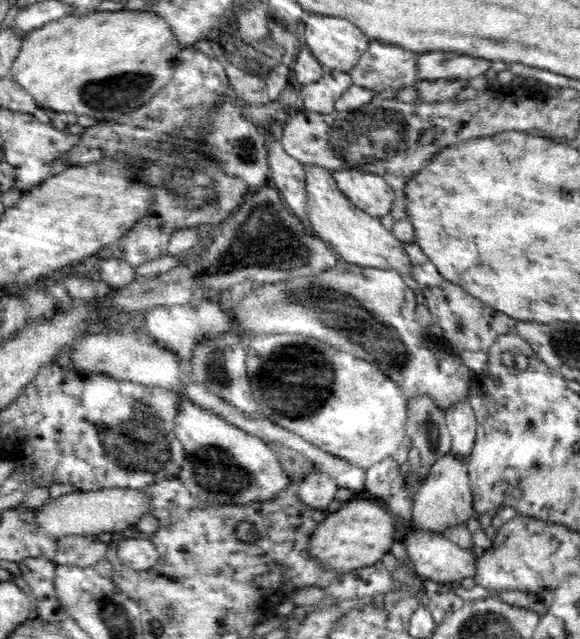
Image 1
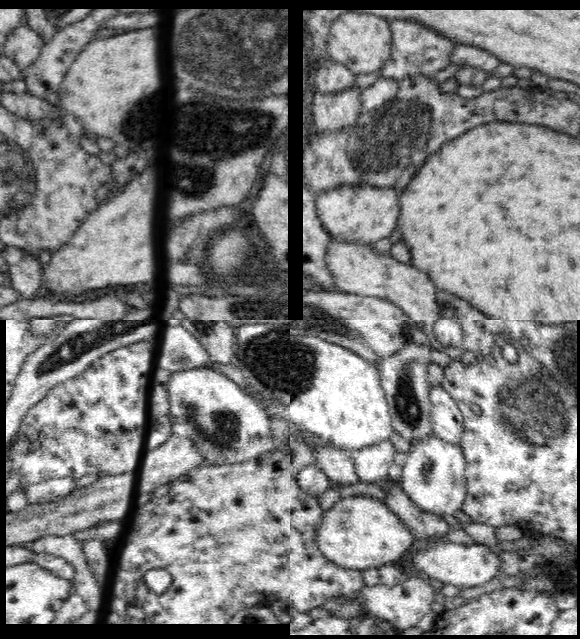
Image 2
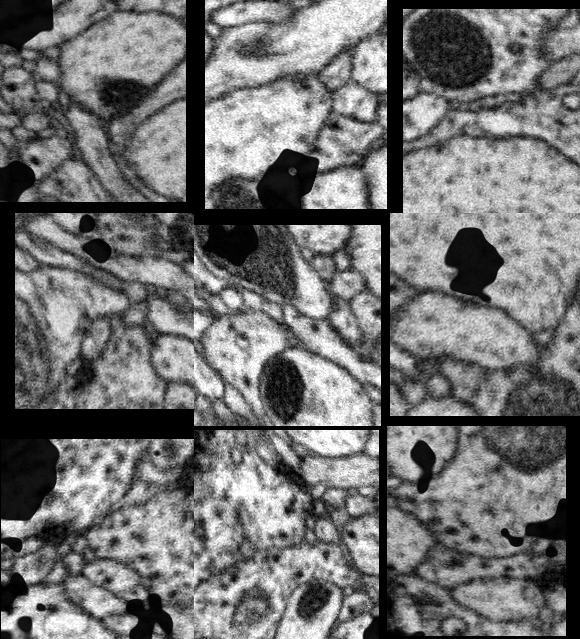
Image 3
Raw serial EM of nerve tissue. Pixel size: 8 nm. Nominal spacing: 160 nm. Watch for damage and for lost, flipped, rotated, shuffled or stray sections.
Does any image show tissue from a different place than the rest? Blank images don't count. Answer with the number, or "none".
none

